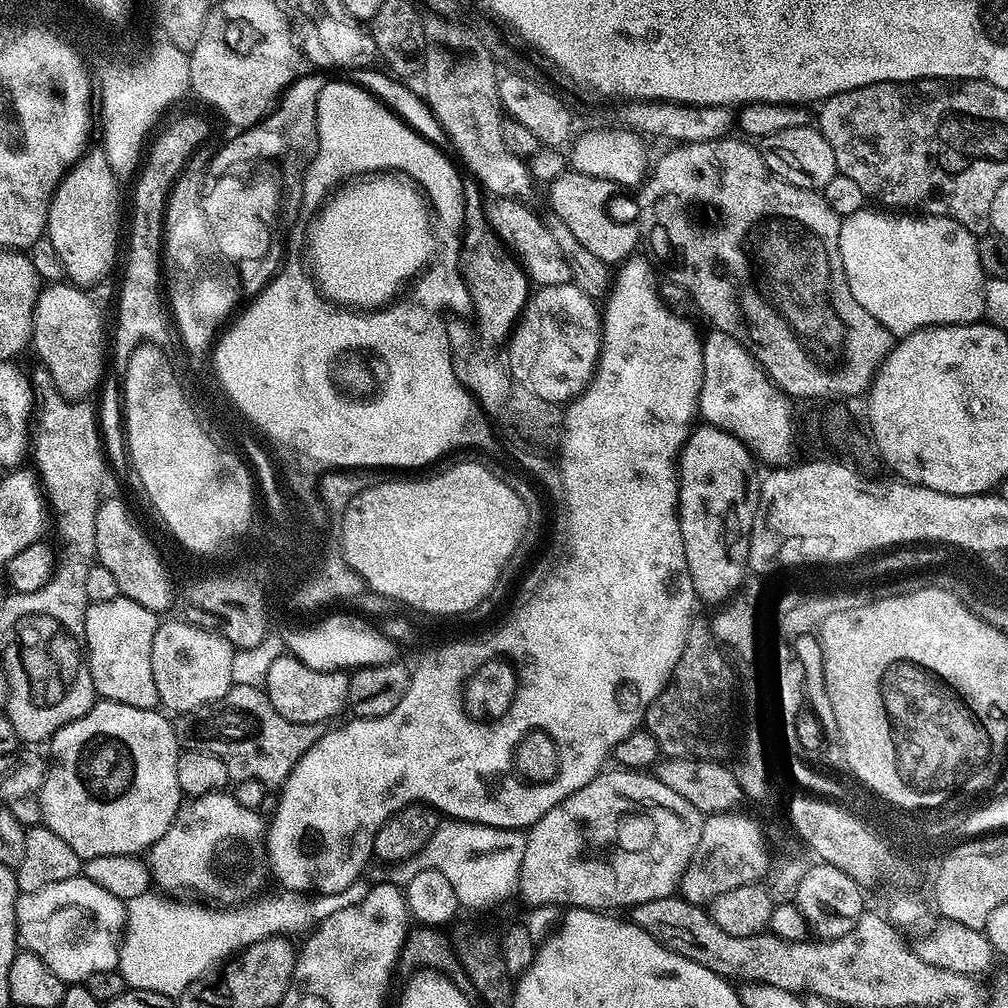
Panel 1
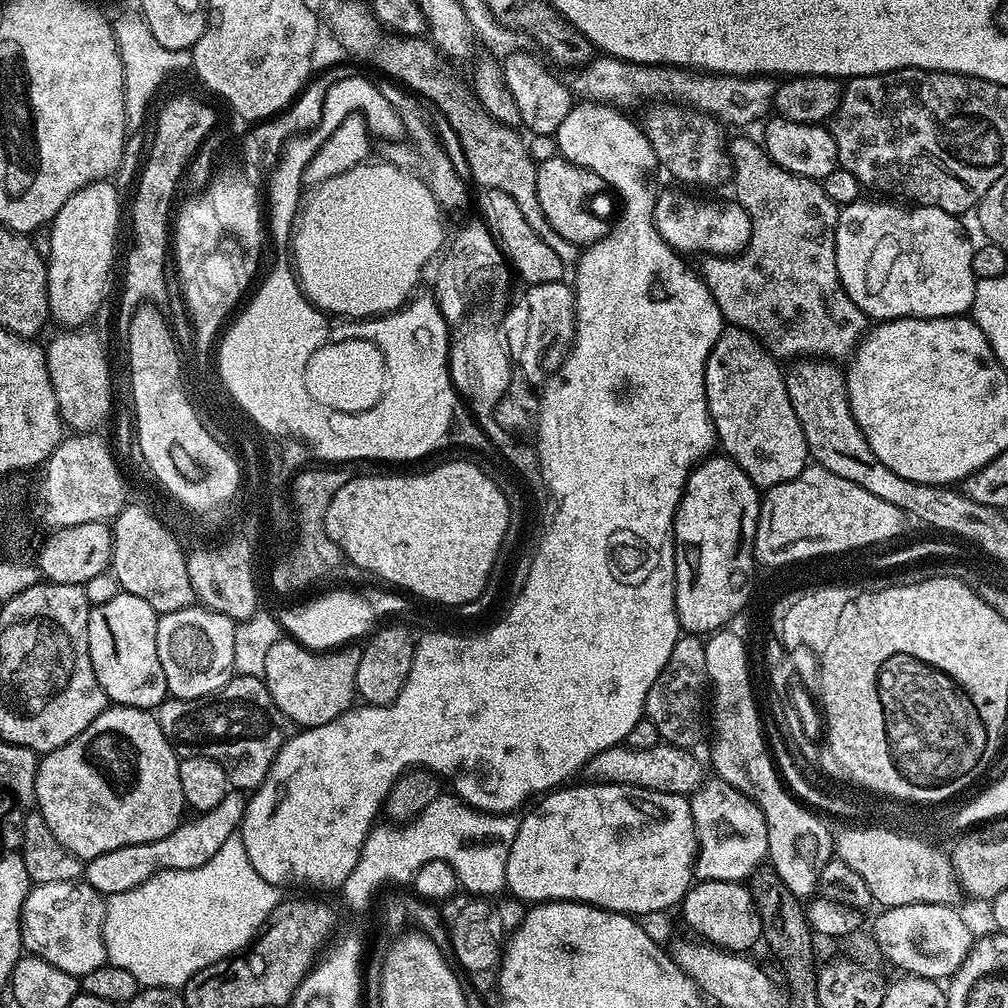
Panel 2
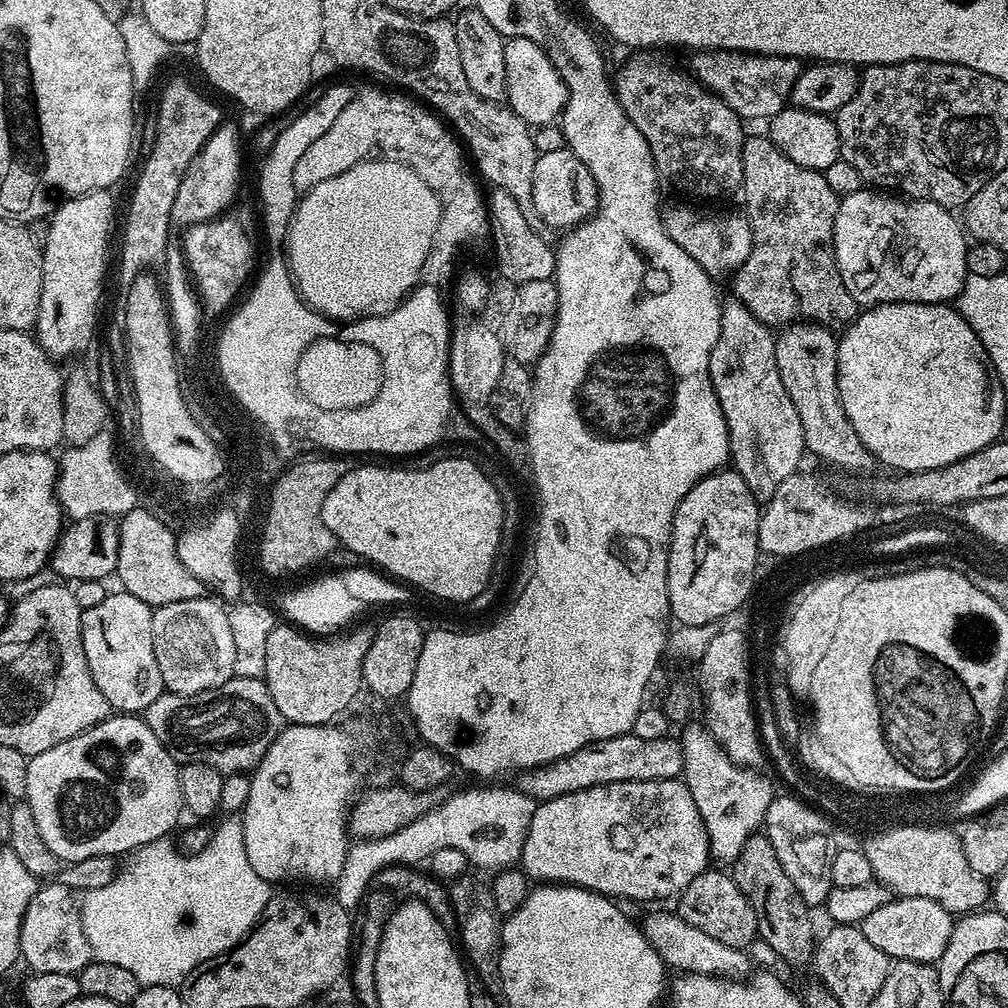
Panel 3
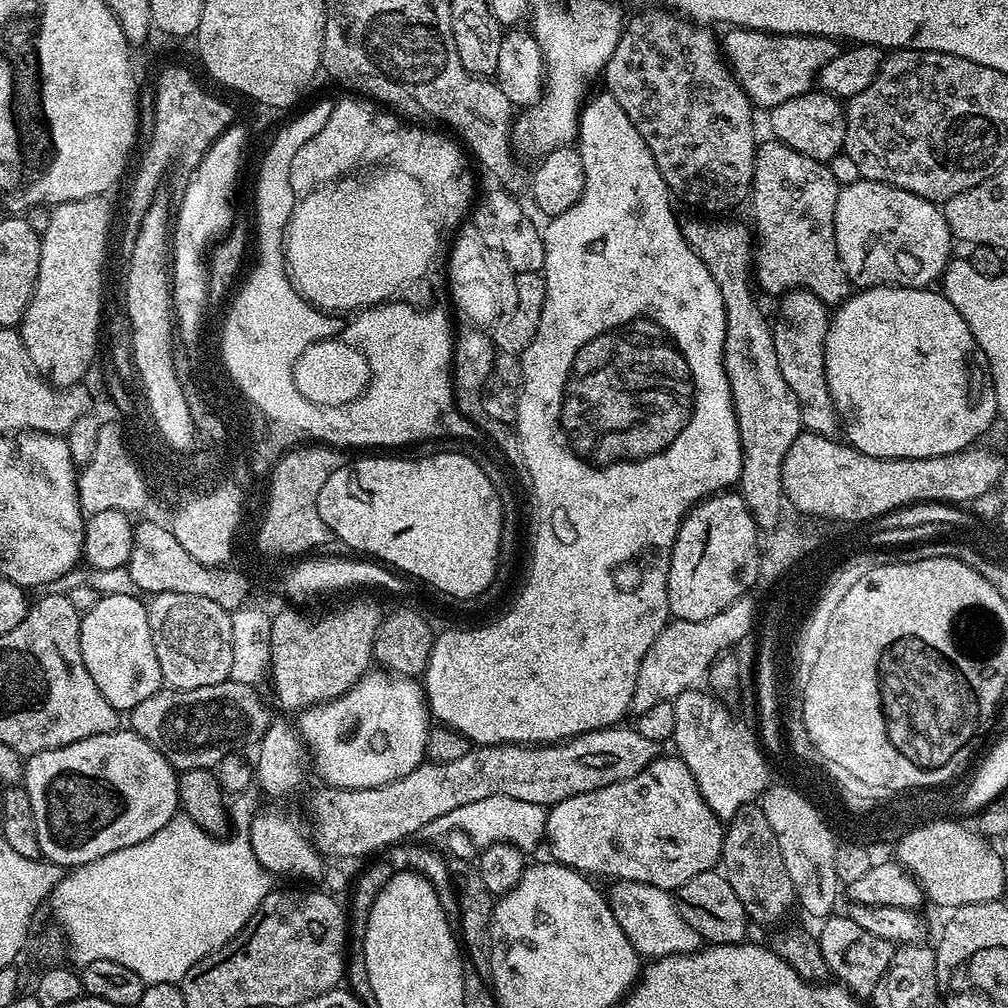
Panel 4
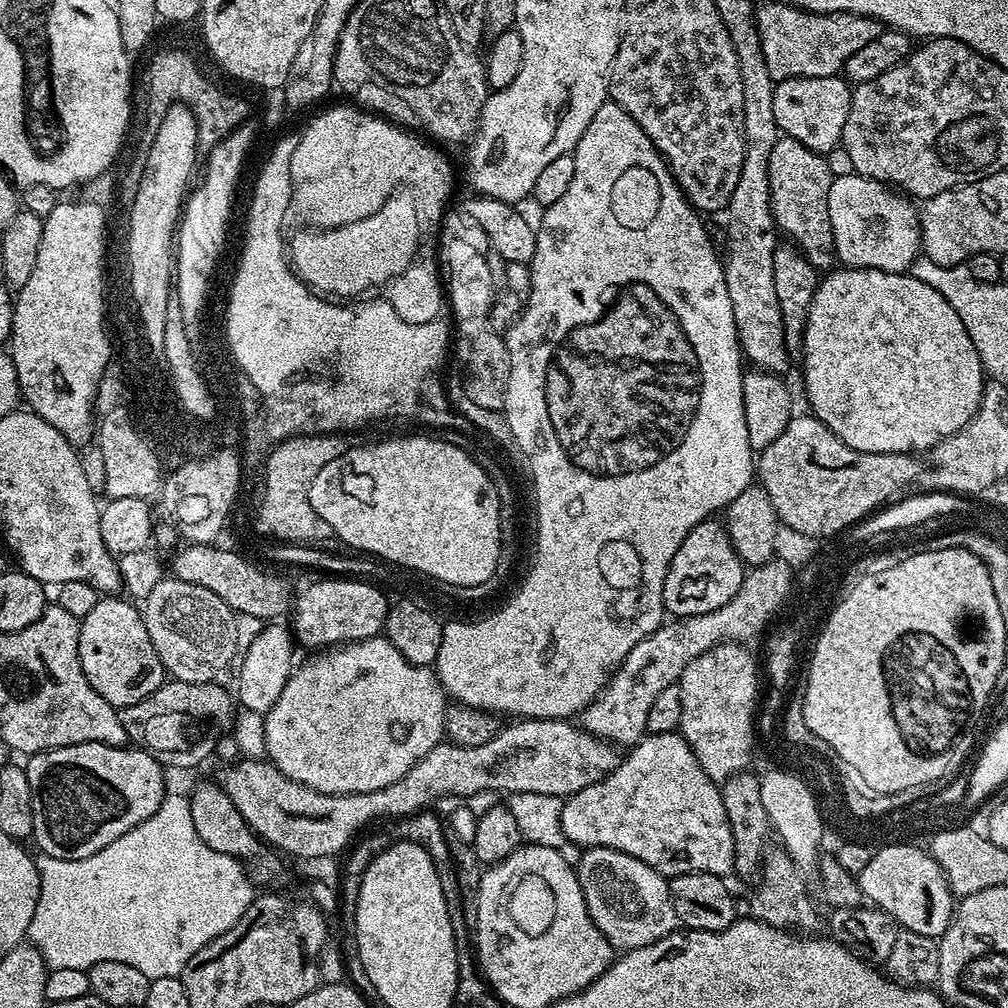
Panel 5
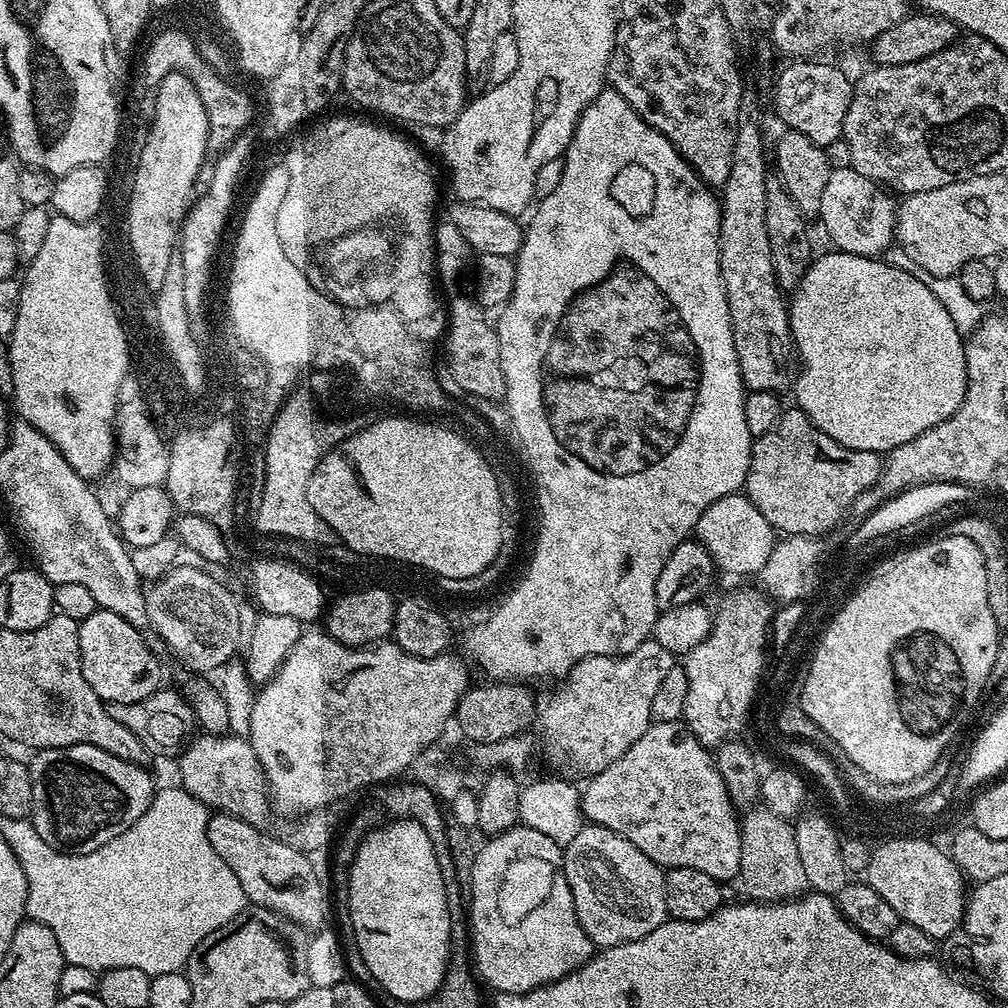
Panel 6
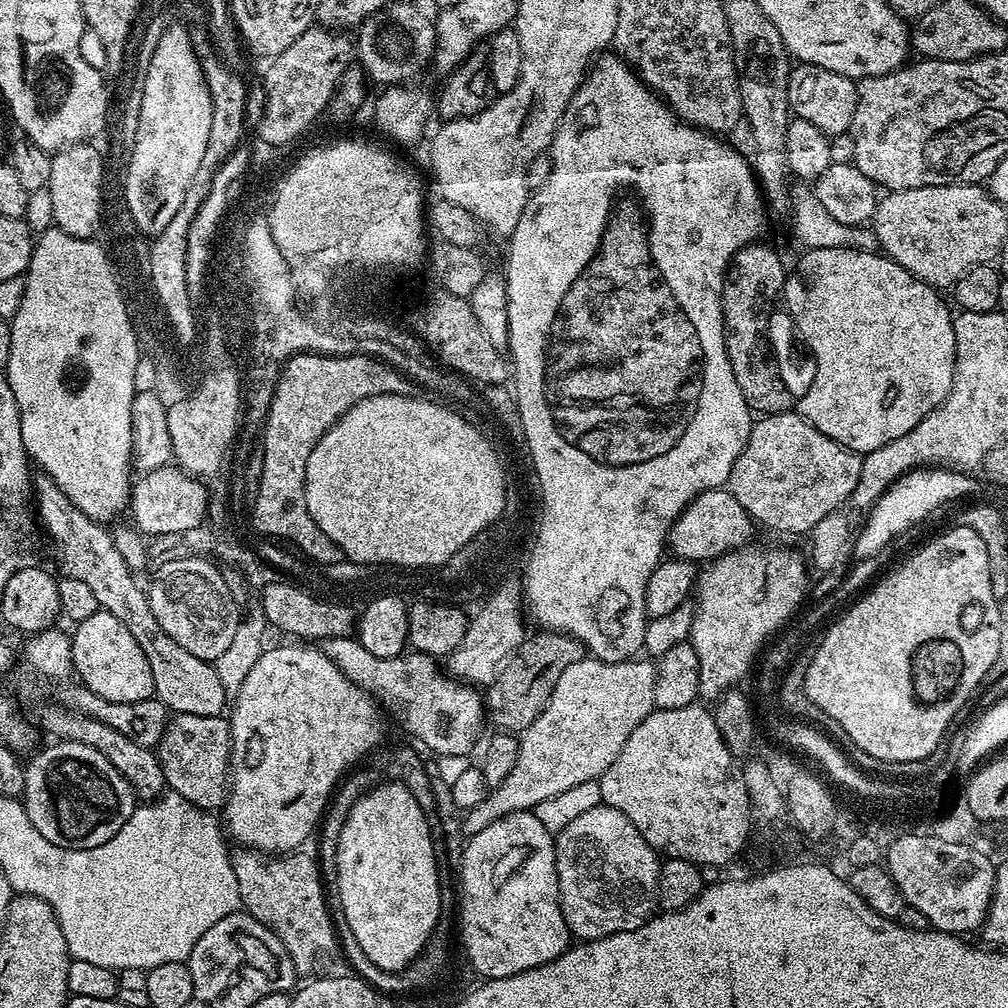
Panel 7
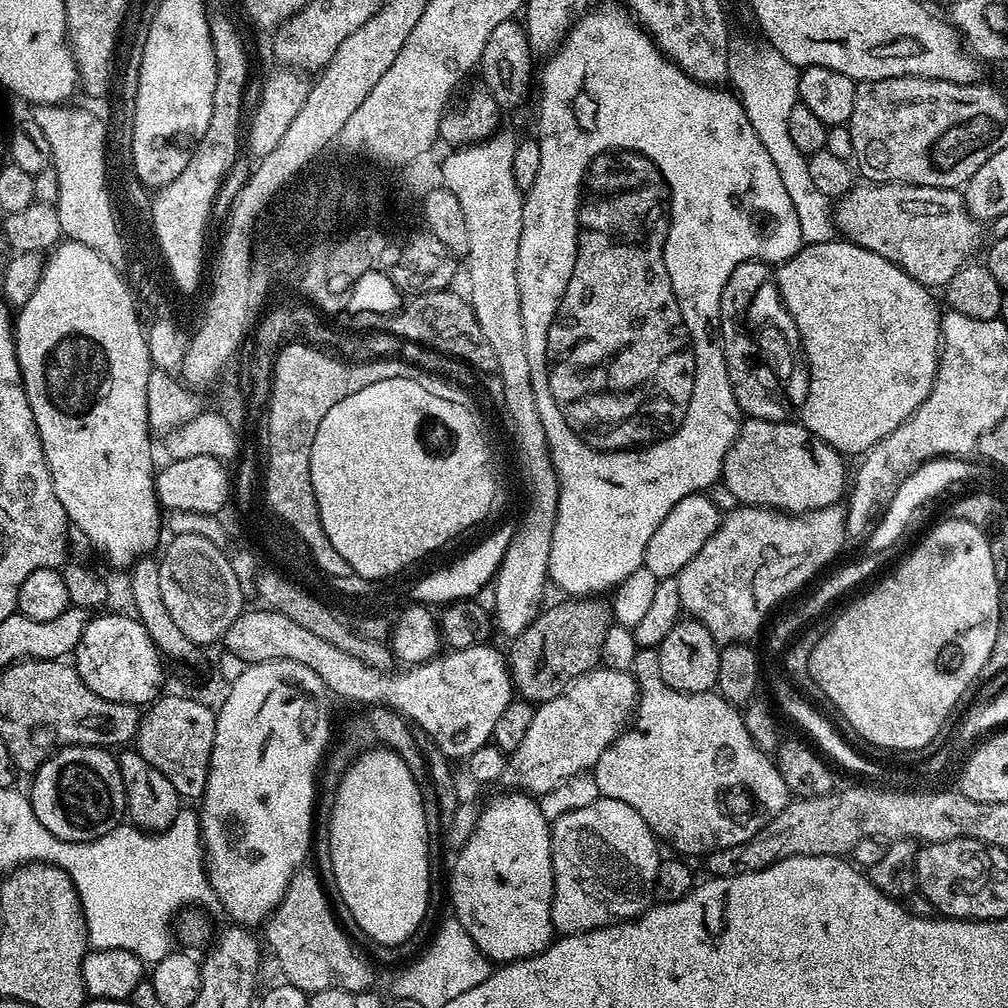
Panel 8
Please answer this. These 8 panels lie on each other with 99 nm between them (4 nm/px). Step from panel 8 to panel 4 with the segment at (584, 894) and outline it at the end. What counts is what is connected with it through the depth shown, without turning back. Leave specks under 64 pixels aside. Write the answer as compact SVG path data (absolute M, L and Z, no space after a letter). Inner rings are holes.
M617 880L611 886L613 888L606 892L608 906L618 926L622 928L622 934L626 934L626 938L641 957L672 956L695 952L701 947L699 934L686 926L686 918L678 914L675 895L669 889L639 884L633 880Z

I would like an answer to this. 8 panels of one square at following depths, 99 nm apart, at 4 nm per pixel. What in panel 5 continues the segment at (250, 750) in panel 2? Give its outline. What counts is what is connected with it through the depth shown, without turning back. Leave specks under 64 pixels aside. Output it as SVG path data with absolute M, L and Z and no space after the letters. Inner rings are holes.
M169 679L161 684L154 694L142 698L142 702L134 702L130 706L119 709L122 726L126 726L129 741L137 748L143 748L155 756L161 765L172 768L192 768L215 753L215 744L220 736L225 735L233 727L238 713L238 704L233 693L227 692L218 682L210 684L191 684L181 680Z

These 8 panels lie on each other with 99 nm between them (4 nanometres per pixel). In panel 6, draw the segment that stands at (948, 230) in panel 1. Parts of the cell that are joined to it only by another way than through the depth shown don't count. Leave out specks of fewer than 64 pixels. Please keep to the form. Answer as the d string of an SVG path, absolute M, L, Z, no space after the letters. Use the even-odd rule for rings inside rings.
M852 167L832 169L830 182L826 182L826 191L822 194L818 218L824 222L829 238L839 251L877 258L885 255L884 251L894 244L898 211L887 194L881 185L858 174Z

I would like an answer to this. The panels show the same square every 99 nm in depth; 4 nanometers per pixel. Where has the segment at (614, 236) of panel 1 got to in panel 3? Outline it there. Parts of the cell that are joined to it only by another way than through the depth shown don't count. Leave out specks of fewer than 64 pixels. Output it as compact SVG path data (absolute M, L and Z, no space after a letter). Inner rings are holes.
M559 146L549 152L541 151L534 162L534 190L532 201L534 210L553 230L571 230L578 224L583 224L590 217L595 216L600 198L600 188L596 184L594 174L574 154L571 148Z

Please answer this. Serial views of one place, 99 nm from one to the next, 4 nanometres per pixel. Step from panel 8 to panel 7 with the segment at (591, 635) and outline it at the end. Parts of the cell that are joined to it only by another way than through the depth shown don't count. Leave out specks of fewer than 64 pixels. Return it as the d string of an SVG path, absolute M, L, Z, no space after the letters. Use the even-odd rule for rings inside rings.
M537 631L537 636L529 635L520 649L508 659L508 663L498 674L493 684L486 688L486 716L489 721L496 723L497 729L513 734L524 733L532 722L543 712L543 708L550 702L551 694L558 684L558 678L565 673L571 664L586 656L586 649L579 640L573 640L564 632Z

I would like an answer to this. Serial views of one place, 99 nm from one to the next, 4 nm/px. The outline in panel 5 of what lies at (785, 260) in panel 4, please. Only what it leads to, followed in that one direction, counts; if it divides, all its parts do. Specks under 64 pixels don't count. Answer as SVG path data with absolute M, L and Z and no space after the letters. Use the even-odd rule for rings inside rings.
M781 135L780 141L770 150L768 159L770 198L776 227L784 232L793 245L799 247L804 257L818 270L828 270L834 264L834 245L830 226L830 186L833 177L827 159L821 153L802 146L794 138Z

